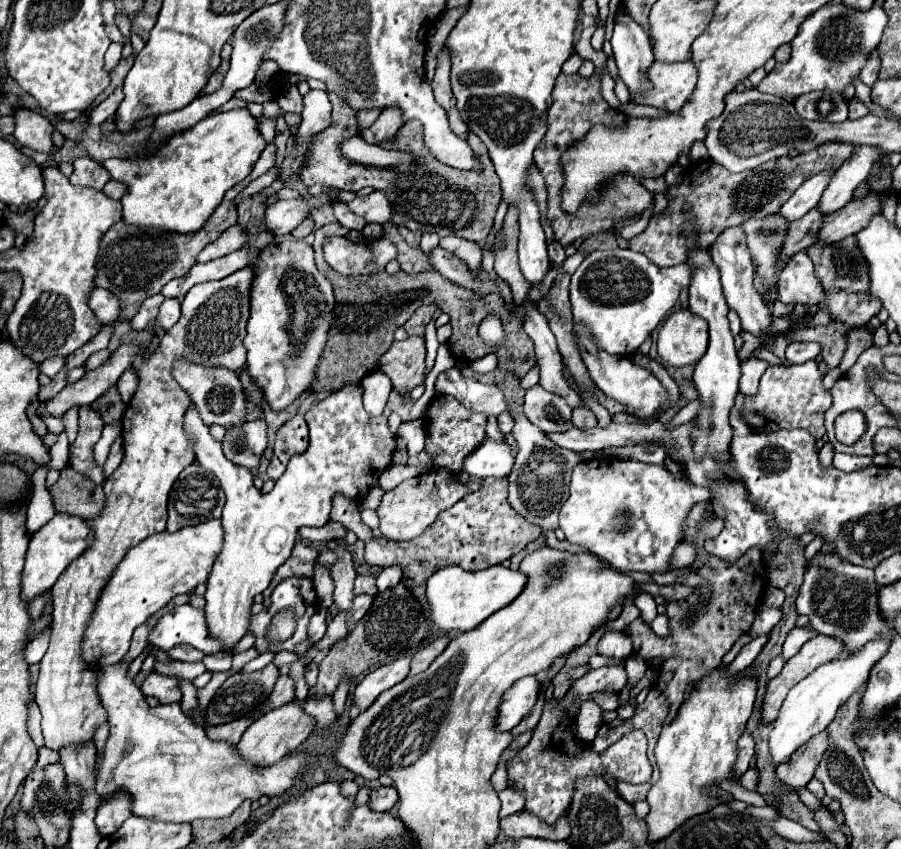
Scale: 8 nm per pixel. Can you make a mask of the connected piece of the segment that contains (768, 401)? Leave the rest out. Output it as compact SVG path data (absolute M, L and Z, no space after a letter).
M817 360L790 366L769 366L761 376L759 392L753 396L745 396L745 404L741 408L745 424L755 432L777 432L781 428L793 430L803 428L809 430L815 438L823 438L823 414L831 408L833 396L823 386L823 374L817 368Z

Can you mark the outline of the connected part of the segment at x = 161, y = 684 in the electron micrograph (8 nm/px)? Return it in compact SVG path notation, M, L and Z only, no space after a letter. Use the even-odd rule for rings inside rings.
M151 672L147 676L147 680L141 686L141 692L145 696L157 698L161 704L171 704L171 702L181 700L181 690L177 688L177 680L161 676L161 674L155 674L155 672Z

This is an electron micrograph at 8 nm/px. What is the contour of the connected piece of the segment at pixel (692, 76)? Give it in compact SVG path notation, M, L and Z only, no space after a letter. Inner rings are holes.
M691 60L671 64L653 62L649 66L647 80L653 84L653 88L649 92L641 92L641 96L629 94L629 102L675 112L691 96L697 82L697 70L693 68Z

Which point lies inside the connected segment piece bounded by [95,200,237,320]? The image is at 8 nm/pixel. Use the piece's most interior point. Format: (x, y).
(134, 263)

